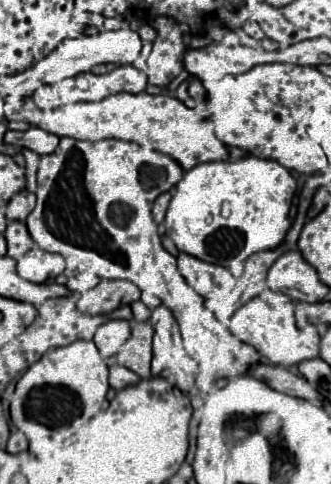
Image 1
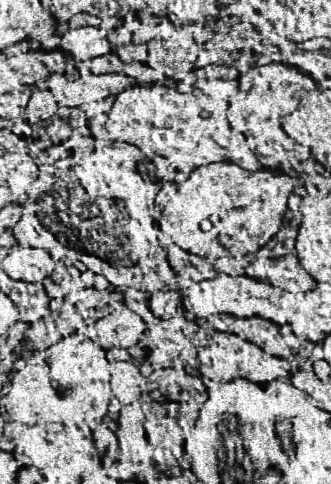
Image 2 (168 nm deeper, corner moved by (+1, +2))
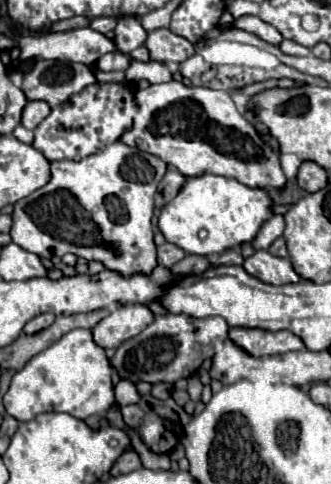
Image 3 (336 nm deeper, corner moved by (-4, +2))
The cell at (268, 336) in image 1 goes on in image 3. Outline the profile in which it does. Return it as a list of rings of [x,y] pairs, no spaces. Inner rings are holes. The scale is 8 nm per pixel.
[[[231,327],[229,339],[253,357],[281,355],[289,351],[303,351],[305,343],[291,331],[263,331],[249,327]]]

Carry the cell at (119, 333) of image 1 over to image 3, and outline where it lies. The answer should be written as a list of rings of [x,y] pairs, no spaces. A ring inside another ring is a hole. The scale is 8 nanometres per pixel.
[[[121,305],[93,327],[93,339],[103,349],[115,349],[119,343],[125,343],[127,339],[139,335],[139,331],[143,331],[143,327],[147,327],[153,319],[155,315],[147,305]]]

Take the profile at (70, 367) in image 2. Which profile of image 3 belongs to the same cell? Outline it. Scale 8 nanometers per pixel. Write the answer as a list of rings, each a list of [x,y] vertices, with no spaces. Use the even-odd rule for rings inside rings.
[[[73,329],[63,335],[57,343],[35,355],[21,371],[17,371],[11,379],[11,387],[5,393],[5,409],[17,421],[33,419],[41,413],[67,413],[75,415],[77,419],[87,419],[97,413],[105,413],[115,403],[113,395],[113,379],[111,379],[111,363],[105,351],[95,345],[89,329]]]

